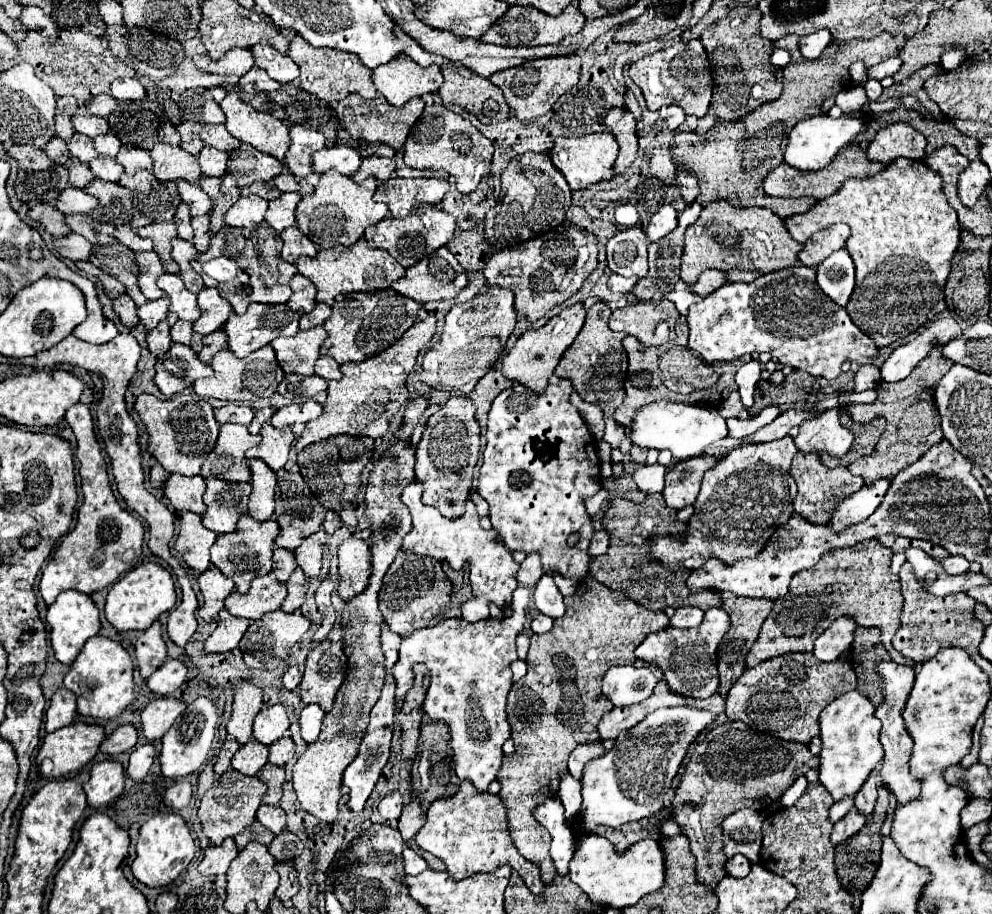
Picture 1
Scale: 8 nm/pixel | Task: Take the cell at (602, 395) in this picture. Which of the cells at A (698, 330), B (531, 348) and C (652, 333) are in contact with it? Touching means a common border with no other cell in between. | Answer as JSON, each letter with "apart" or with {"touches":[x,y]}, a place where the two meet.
{"A":"apart","B":{"touches":[572,342]},"C":{"touches":[611,328]}}

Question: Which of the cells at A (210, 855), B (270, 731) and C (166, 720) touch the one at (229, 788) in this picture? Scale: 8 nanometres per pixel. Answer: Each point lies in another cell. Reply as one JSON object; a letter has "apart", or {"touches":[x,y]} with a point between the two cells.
{"A":{"touches":[222,841]},"B":"apart","C":"apart"}

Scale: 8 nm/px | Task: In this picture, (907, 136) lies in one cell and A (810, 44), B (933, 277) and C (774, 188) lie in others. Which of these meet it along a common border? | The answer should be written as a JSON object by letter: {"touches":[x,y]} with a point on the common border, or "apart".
{"A":"apart","B":{"touches":[905,157]},"C":{"touches":[874,159]}}

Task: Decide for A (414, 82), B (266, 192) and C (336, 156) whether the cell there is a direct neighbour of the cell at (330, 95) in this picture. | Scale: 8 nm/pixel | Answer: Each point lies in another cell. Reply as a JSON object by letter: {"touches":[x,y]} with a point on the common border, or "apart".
{"A":{"touches":[373,82]},"B":"apart","C":"apart"}

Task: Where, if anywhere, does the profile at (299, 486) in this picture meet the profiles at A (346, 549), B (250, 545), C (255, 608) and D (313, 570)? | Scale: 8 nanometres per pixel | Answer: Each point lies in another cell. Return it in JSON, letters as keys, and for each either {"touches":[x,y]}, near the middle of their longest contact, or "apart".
{"A":"apart","B":{"touches":[278,531]},"C":"apart","D":{"touches":[303,540]}}

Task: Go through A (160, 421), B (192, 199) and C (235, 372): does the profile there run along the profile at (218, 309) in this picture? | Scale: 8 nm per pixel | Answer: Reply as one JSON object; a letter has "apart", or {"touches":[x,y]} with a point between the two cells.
{"A":"apart","B":"apart","C":"apart"}

